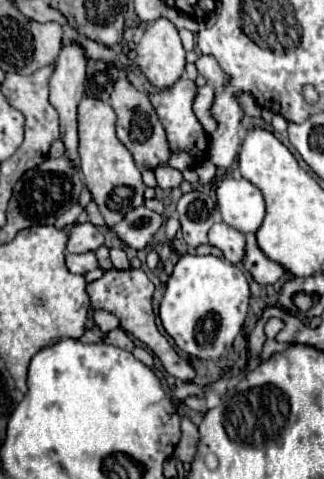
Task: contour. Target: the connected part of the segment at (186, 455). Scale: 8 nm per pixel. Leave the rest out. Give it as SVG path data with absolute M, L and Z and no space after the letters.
M183 416L181 418L181 440L175 448L175 456L181 460L181 462L191 462L195 452L197 452L197 442L199 442L199 432L197 432L197 426L189 420L189 416Z

